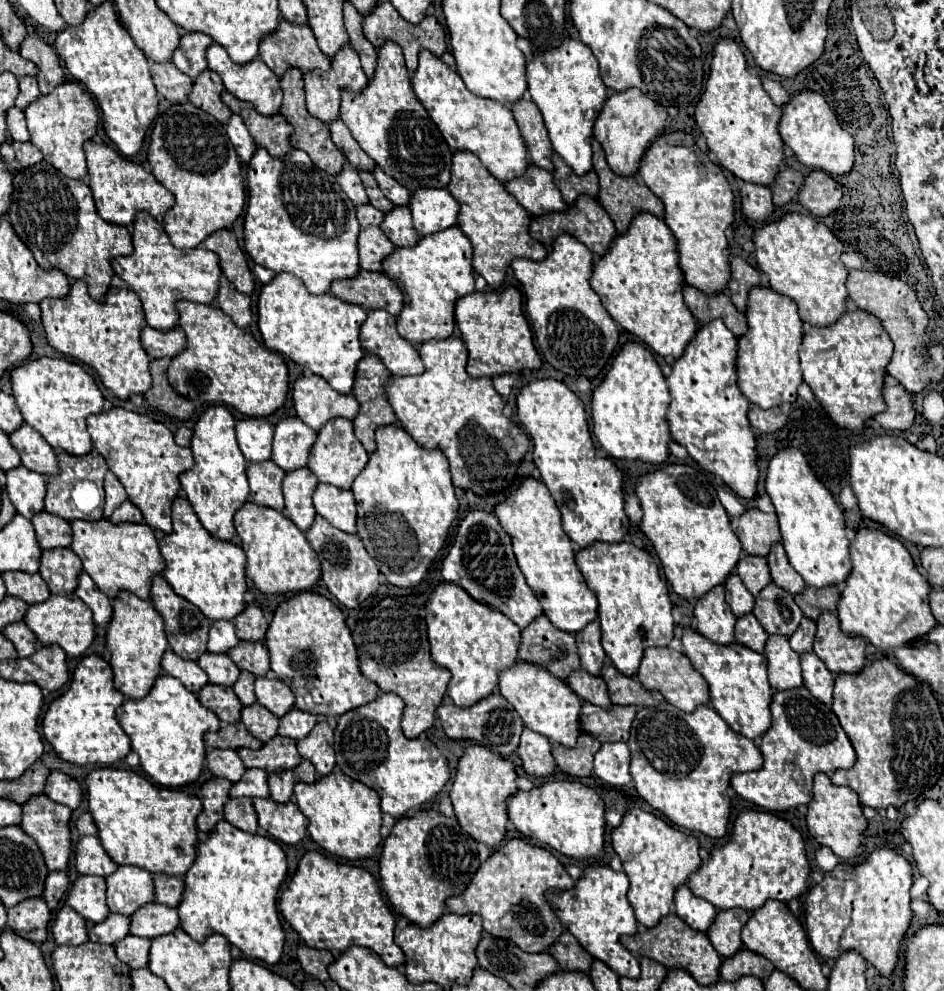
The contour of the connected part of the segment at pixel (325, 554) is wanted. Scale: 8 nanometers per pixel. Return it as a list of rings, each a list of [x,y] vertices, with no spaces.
[[[316,516],[310,530],[306,530],[306,540],[320,560],[322,582],[346,608],[356,608],[362,600],[376,592],[380,584],[380,570],[356,534],[344,534],[342,530],[336,530],[332,524],[328,524],[324,518]]]

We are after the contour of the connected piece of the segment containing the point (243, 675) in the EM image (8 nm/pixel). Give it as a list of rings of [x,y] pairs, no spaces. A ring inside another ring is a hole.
[[[240,670],[240,678],[236,680],[236,686],[232,686],[232,690],[236,692],[236,696],[240,698],[240,702],[244,704],[244,706],[248,706],[248,704],[254,704],[256,702],[256,696],[254,696],[254,688],[252,688],[252,684],[254,684],[254,674],[250,674],[248,670]]]

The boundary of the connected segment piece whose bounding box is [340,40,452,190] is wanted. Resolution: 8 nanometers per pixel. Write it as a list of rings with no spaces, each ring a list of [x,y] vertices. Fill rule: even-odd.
[[[388,40],[378,46],[374,76],[360,92],[340,90],[340,118],[352,132],[360,148],[396,182],[408,190],[416,188],[446,188],[450,180],[452,152],[426,108],[420,104],[410,86],[410,76],[404,56],[396,42]]]

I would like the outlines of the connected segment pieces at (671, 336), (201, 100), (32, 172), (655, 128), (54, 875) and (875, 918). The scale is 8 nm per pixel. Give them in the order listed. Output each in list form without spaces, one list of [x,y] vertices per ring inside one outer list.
[[[648,212],[634,214],[628,230],[624,234],[618,234],[614,238],[614,242],[610,242],[606,254],[602,254],[594,260],[594,270],[592,270],[592,278],[590,278],[590,286],[600,296],[602,306],[624,330],[636,334],[656,354],[672,356],[672,358],[682,356],[686,344],[694,338],[696,328],[698,328],[698,322],[694,320],[694,316],[690,314],[690,310],[686,308],[686,304],[682,300],[682,284],[684,284],[684,276],[678,268],[676,240],[674,240],[670,228],[666,226],[666,222]]]
[[[204,70],[204,74],[200,74],[200,78],[194,80],[192,94],[188,96],[188,100],[196,108],[202,108],[204,112],[212,114],[216,120],[220,120],[222,124],[226,124],[232,112],[220,100],[220,92],[222,90],[224,90],[224,86],[222,86],[220,76],[216,72],[212,72],[212,70]]]
[[[48,162],[14,172],[12,204],[6,218],[42,268],[58,268],[70,278],[86,280],[94,300],[102,300],[110,288],[110,260],[132,254],[132,234],[126,226],[110,224],[98,216],[88,184],[60,174]]]
[[[624,90],[614,92],[606,98],[604,108],[600,116],[594,122],[594,138],[602,144],[608,166],[622,176],[636,174],[636,166],[642,158],[642,152],[648,148],[648,144],[664,130],[666,122],[666,108],[650,100],[640,90]]]
[[[60,870],[48,872],[42,898],[46,900],[46,904],[48,904],[52,910],[60,904],[60,900],[62,900],[62,896],[64,896],[66,890],[68,890],[68,876],[66,876],[66,872],[60,872]]]
[[[880,846],[864,862],[850,864],[840,860],[824,880],[806,894],[806,932],[812,948],[822,958],[836,958],[842,950],[858,950],[880,974],[892,974],[900,942],[912,920],[910,910],[912,866],[898,852]]]

